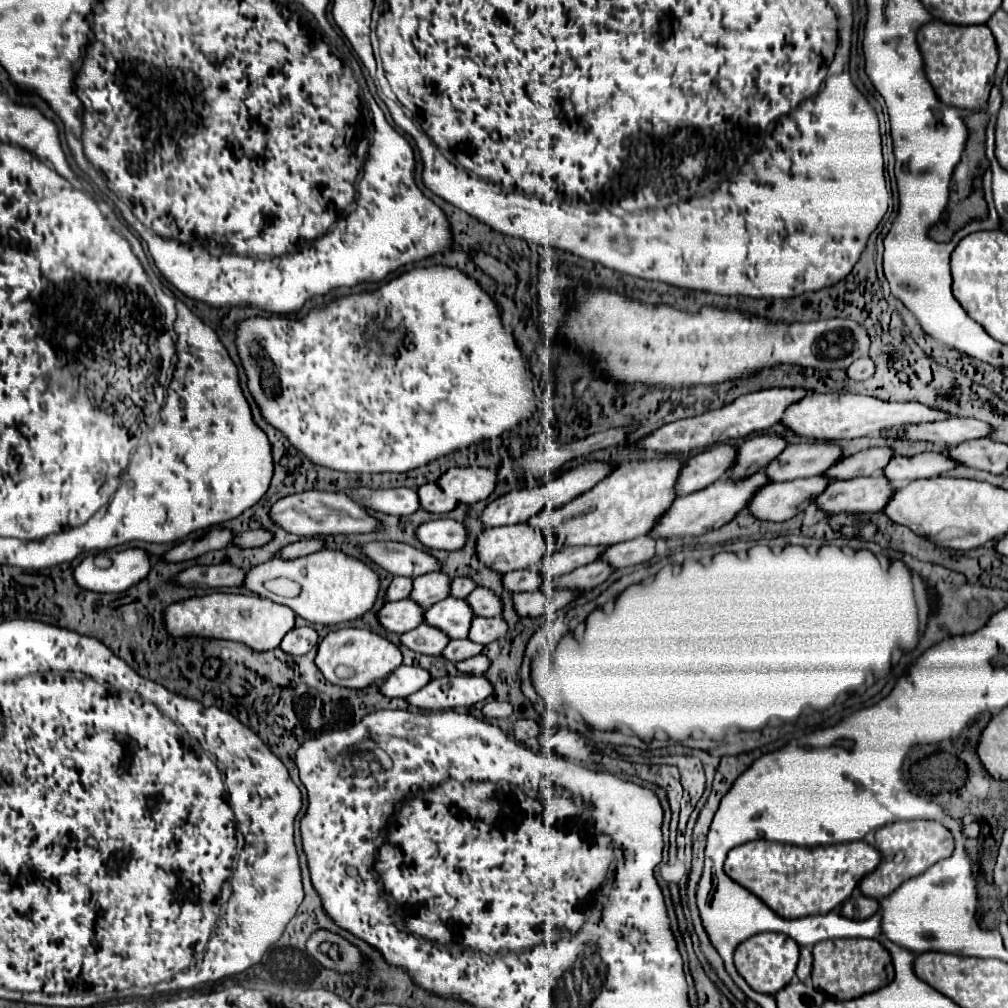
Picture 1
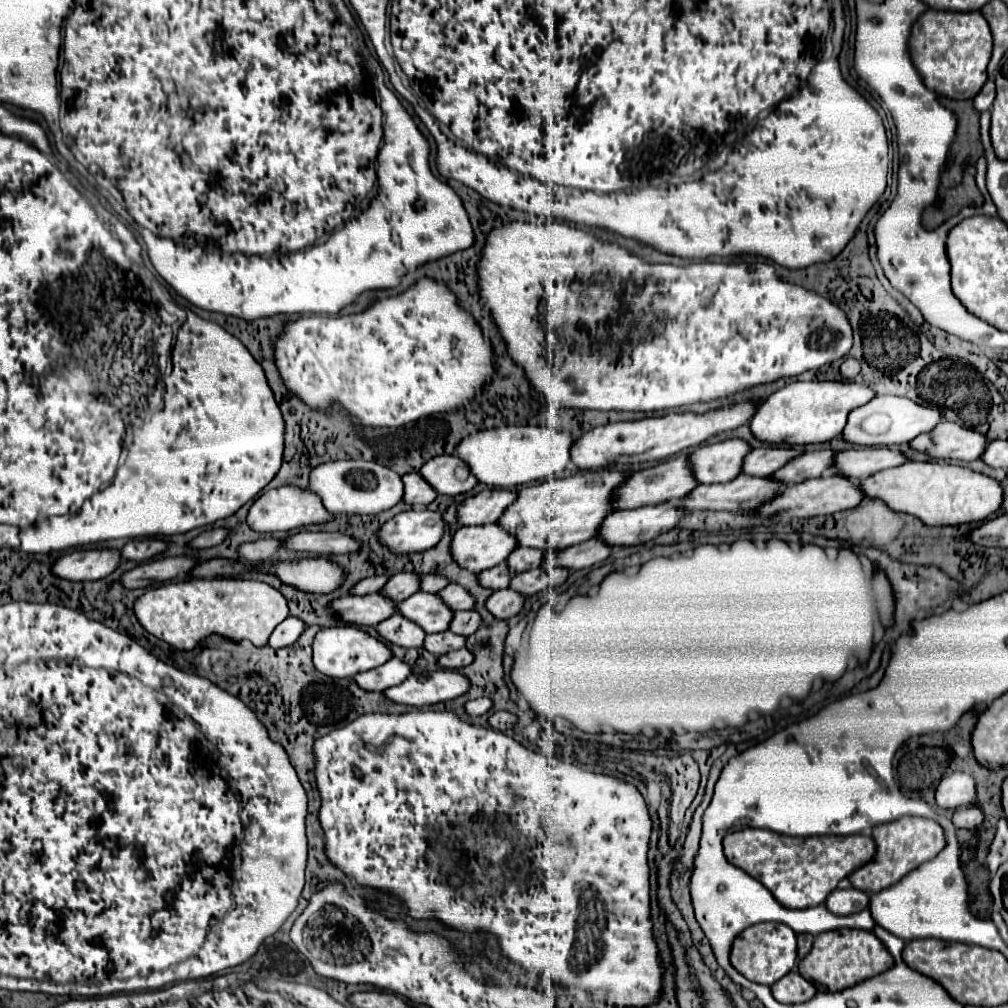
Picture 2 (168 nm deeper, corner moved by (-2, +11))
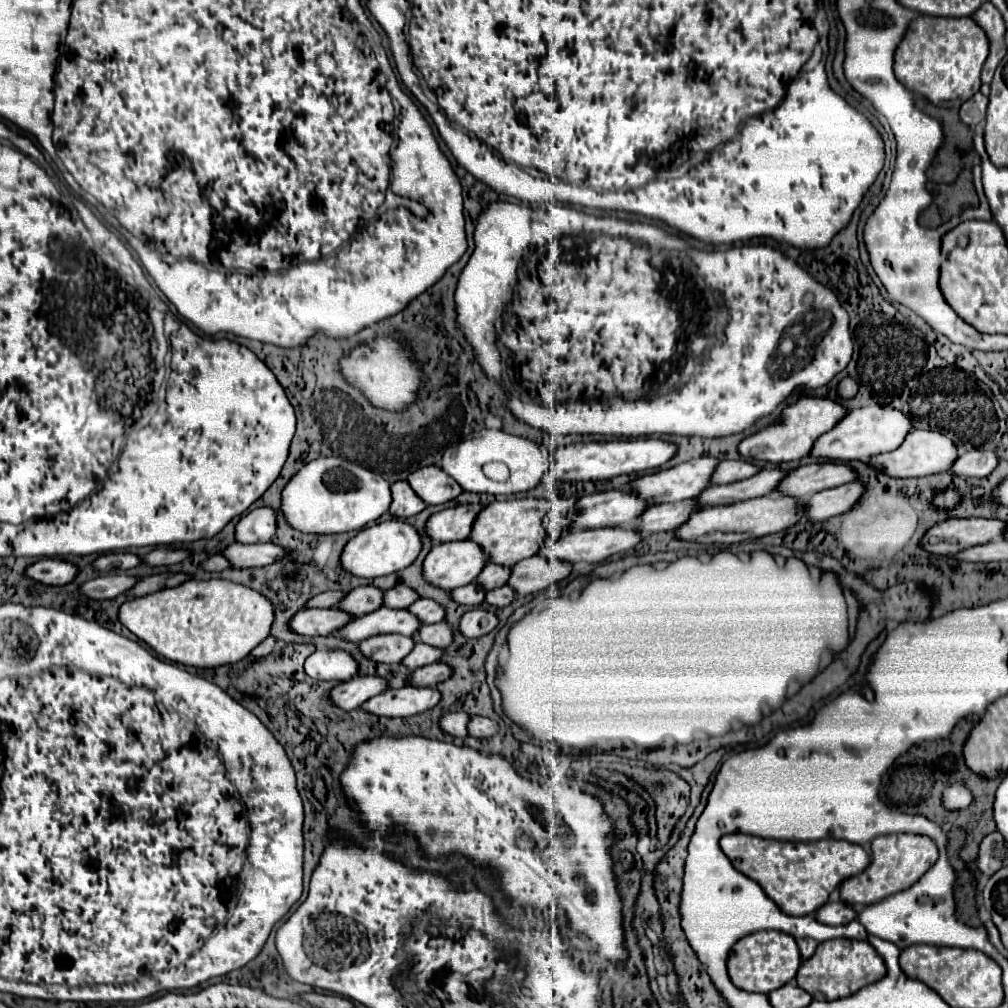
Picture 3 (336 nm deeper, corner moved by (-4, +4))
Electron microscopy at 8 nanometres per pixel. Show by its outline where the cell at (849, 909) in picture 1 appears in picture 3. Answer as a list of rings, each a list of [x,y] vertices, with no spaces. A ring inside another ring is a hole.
[[[826,902],[816,914],[816,918],[820,922],[830,924],[830,926],[848,924],[848,922],[856,920],[856,916],[858,916],[856,908],[852,904],[848,904],[848,902]]]

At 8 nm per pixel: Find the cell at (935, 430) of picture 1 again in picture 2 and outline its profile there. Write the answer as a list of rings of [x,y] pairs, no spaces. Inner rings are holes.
[[[876,395],[862,407],[856,407],[848,415],[848,423],[842,431],[842,439],[846,443],[862,445],[862,447],[888,447],[888,445],[902,445],[914,439],[920,433],[930,431],[940,421],[940,415],[930,409],[922,407],[910,399],[902,399],[896,395]]]

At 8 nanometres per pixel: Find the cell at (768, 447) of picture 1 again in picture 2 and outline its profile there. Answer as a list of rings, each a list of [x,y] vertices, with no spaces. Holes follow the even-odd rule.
[[[728,439],[696,447],[686,459],[690,463],[692,477],[698,483],[728,483],[742,471],[746,451],[748,443],[742,439]]]

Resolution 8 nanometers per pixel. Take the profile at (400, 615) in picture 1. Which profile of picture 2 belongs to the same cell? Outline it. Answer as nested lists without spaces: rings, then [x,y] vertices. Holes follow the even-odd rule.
[[[364,595],[364,597],[338,597],[328,609],[338,615],[340,621],[350,625],[378,625],[382,619],[394,615],[394,603],[384,599],[384,595]]]

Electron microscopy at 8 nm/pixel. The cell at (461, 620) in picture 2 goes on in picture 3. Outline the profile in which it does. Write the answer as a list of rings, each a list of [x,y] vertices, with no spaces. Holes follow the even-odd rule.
[[[436,622],[430,626],[422,626],[420,632],[414,636],[414,640],[444,648],[444,646],[448,646],[448,642],[452,642],[452,628],[448,622]]]

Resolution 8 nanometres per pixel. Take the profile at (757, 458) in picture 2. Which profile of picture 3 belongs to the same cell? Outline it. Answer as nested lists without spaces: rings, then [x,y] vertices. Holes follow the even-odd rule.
[[[724,460],[718,464],[718,470],[714,472],[712,484],[730,484],[730,482],[746,480],[758,474],[760,470],[762,470],[760,466],[746,460]]]

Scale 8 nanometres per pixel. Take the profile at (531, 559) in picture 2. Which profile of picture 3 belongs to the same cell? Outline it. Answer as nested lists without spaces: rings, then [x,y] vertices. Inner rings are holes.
[[[488,564],[482,574],[476,578],[476,582],[486,588],[486,590],[494,590],[498,586],[508,584],[508,570],[510,566],[496,566],[496,564]]]

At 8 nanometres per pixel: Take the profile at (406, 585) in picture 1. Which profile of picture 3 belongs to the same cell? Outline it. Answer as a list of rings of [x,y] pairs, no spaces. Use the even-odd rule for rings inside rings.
[[[336,590],[336,592],[318,594],[318,596],[314,596],[314,598],[306,604],[306,608],[334,608],[336,604],[340,604],[340,602],[344,600],[344,594],[348,594],[348,592]]]

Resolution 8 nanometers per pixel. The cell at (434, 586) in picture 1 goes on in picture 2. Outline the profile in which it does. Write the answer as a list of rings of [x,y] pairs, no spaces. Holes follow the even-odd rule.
[[[396,573],[380,589],[380,593],[394,603],[398,603],[400,599],[408,599],[416,591],[418,591],[418,575],[414,573]]]

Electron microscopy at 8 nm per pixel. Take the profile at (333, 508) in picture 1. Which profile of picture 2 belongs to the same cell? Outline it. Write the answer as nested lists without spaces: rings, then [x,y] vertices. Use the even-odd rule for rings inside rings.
[[[292,485],[286,487],[278,487],[278,489],[270,489],[264,491],[250,507],[248,511],[248,525],[252,531],[258,533],[274,533],[274,531],[290,531],[302,525],[310,525],[310,523],[322,523],[322,521],[330,521],[332,515],[322,507],[322,501],[308,489],[298,489]]]

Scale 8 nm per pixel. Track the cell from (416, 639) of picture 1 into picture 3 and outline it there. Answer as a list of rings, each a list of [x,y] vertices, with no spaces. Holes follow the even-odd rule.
[[[378,634],[368,640],[360,642],[360,650],[364,656],[376,660],[376,662],[386,662],[386,664],[396,664],[402,662],[408,652],[414,648],[412,638],[404,638],[402,634]]]

